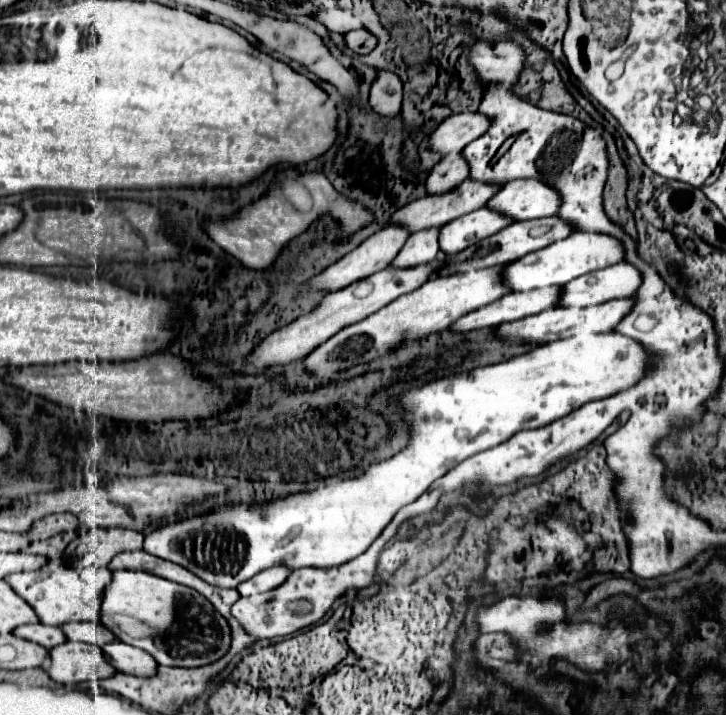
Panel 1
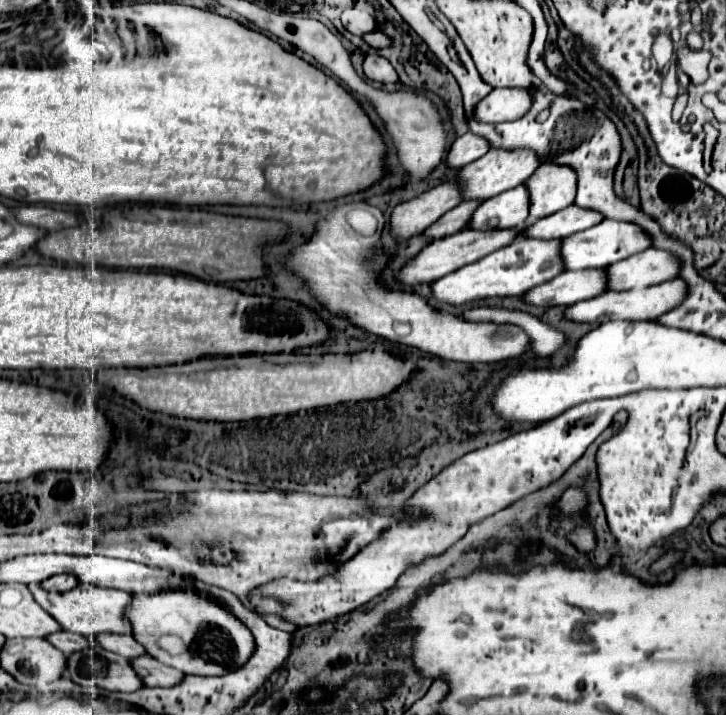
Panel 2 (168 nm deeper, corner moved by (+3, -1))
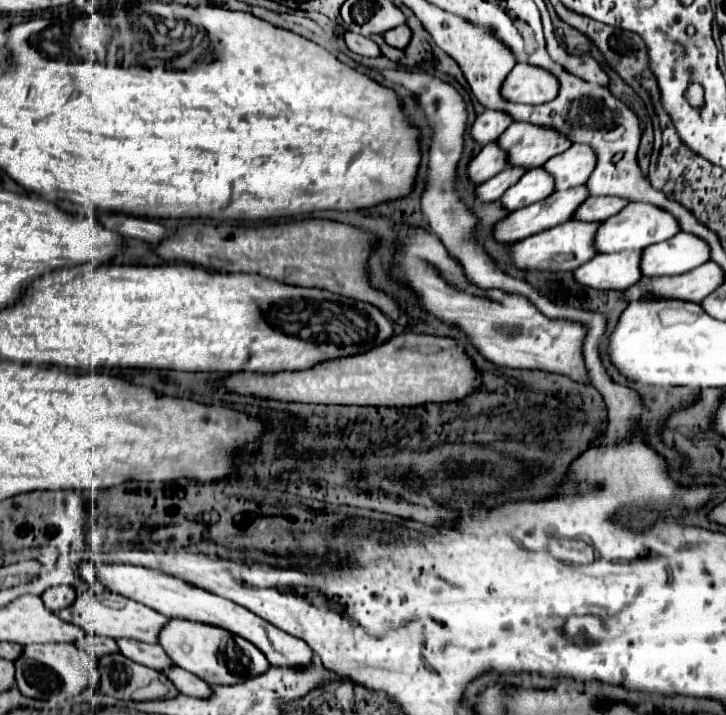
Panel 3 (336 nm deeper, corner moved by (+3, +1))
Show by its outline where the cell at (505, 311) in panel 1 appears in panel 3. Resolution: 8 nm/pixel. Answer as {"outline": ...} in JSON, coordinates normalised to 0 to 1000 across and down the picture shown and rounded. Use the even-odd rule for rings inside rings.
{"outline":[[[880,350],[822,355],[817,364],[789,378],[789,389],[795,397],[820,406],[864,406],[883,389],[880,361]]]}

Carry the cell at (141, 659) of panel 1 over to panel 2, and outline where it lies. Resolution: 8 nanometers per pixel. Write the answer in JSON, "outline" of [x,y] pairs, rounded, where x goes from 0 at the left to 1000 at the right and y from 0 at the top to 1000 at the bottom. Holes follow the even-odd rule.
{"outline":[[[200,915],[194,920],[183,920],[183,934],[189,937],[189,943],[194,943],[194,951],[200,954],[200,959],[222,959],[222,962],[238,962],[244,959],[255,943],[222,929],[219,923],[213,923],[211,917]]]}

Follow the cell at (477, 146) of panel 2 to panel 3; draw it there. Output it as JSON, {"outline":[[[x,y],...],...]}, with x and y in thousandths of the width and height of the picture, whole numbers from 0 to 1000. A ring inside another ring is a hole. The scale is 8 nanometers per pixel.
{"outline":[[[668,154],[663,162],[657,162],[657,168],[654,168],[652,179],[649,179],[649,193],[657,201],[668,204],[674,199],[682,199],[704,171],[707,168],[698,159]]]}

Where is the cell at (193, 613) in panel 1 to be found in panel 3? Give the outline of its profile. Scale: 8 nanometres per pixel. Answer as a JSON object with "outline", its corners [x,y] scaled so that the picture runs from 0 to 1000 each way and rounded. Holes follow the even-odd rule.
{"outline":[[[233,867],[219,884],[219,901],[241,931],[260,937],[285,957],[326,957],[343,945],[354,945],[371,934],[365,915],[343,895],[307,878],[263,867]]]}

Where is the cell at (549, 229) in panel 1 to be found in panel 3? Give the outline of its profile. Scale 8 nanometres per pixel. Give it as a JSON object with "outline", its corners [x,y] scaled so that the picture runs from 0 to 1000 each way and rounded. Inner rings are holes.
{"outline":[[[809,277],[789,299],[789,308],[800,308],[800,310],[831,310],[839,302],[844,302],[847,297],[853,297],[858,288],[864,288],[866,283],[858,277]]]}

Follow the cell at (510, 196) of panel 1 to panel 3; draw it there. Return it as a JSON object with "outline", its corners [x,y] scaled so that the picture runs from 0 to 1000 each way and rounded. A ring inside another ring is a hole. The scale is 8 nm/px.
{"outline":[[[789,201],[784,210],[753,224],[748,235],[762,246],[764,269],[778,269],[809,255],[820,235],[820,218],[811,204]]]}

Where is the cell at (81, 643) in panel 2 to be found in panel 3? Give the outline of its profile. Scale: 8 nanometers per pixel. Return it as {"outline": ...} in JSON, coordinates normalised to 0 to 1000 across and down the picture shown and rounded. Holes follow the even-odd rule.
{"outline":[[[120,887],[112,895],[103,895],[103,903],[139,920],[142,915],[153,915],[153,912],[164,912],[161,901],[156,892],[145,892],[145,890],[131,890],[131,887]]]}

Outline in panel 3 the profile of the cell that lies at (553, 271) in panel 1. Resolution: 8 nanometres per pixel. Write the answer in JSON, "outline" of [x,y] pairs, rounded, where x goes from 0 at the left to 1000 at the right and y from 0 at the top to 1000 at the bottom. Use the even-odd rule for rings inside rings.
{"outline":[[[872,283],[872,285],[864,285],[855,297],[842,302],[839,308],[825,313],[822,327],[820,327],[820,350],[822,350],[822,355],[847,355],[847,352],[858,352],[858,350],[886,350],[897,341],[921,336],[933,324],[935,324],[933,308],[921,297],[916,297],[899,285]]]}

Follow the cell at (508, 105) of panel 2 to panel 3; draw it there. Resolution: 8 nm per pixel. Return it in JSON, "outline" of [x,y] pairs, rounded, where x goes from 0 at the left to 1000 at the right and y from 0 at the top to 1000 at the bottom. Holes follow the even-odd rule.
{"outline":[[[712,90],[690,120],[690,134],[712,145],[748,145],[767,134],[767,112],[753,98]]]}

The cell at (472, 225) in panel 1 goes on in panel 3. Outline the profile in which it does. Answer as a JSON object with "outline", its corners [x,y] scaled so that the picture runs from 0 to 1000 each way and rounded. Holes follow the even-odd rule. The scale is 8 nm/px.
{"outline":[[[726,238],[712,257],[707,257],[693,274],[690,274],[690,291],[698,297],[723,291],[734,283],[751,280],[762,269],[762,249],[748,238]]]}

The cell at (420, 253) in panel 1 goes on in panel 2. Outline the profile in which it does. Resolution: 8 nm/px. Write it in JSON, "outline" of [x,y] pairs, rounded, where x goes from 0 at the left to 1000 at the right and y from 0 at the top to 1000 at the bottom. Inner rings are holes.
{"outline":[[[638,280],[632,288],[627,288],[616,299],[610,299],[596,316],[591,316],[585,322],[585,327],[596,330],[596,333],[610,333],[610,330],[618,330],[618,327],[627,327],[627,324],[638,322],[646,313],[652,297],[657,294],[657,288],[663,283],[665,280]]]}

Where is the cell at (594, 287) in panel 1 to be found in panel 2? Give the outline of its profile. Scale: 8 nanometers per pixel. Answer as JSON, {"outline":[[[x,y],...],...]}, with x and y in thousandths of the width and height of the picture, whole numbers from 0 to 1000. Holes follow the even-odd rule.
{"outline":[[[891,347],[836,375],[839,406],[869,406],[933,389],[938,364],[919,350]]]}

